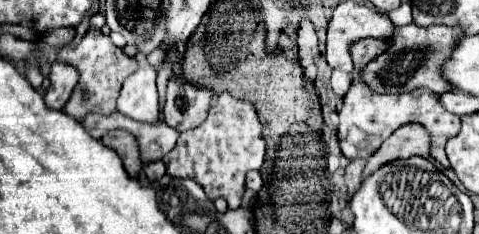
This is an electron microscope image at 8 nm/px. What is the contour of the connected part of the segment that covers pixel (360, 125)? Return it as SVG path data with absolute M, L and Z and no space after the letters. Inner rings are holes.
M359 39L351 45L351 57L353 57L353 83L343 99L343 107L339 111L339 129L337 129L337 139L339 139L339 147L343 151L343 155L347 159L367 159L371 157L381 143L399 127L407 125L407 123L419 123L427 129L429 137L431 137L431 147L429 153L431 157L441 163L445 169L451 169L451 163L445 155L445 143L453 137L457 137L457 133L461 131L461 117L449 113L439 97L429 91L429 89L417 89L411 91L409 95L379 95L375 91L371 91L363 81L361 81L361 71L365 69L365 65L369 61L373 61L377 55L381 55L387 45L387 41L381 39Z

